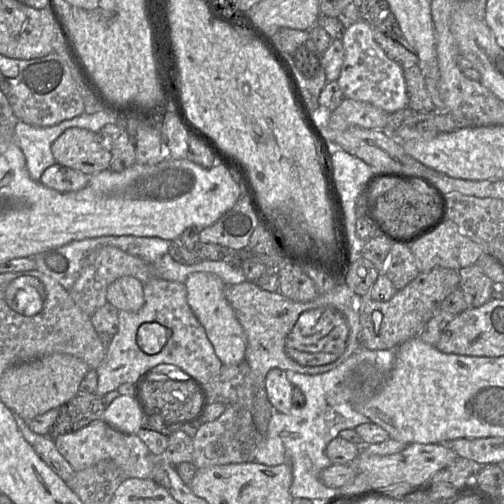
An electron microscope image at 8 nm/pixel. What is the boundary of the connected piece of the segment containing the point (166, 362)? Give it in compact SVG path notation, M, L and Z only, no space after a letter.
M153 278L143 283L144 304L136 312L118 310L118 330L106 346L105 357L95 369L98 385L95 393L101 397L116 390L123 383L134 384L145 373L154 370L182 369L193 378L208 384L222 368L204 327L187 302L186 287L177 281Z

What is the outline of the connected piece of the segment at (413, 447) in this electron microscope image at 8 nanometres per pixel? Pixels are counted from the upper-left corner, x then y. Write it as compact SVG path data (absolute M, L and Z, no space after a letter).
M412 443L391 455L371 454L360 447L360 453L350 464L356 469L356 474L363 474L369 486L377 488L377 491L403 494L425 487L438 471L453 463L457 457L444 443Z

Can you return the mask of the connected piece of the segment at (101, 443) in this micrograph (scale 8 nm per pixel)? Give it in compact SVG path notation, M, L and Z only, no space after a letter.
M95 420L78 431L63 434L53 439L57 450L75 471L86 469L103 460L112 460L122 468L126 477L153 479L152 453L149 448L136 434L123 433L107 424L104 420Z

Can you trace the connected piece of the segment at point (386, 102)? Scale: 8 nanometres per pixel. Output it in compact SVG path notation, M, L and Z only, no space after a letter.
M364 20L354 22L346 29L342 39L345 58L337 80L344 98L367 102L387 112L394 113L409 105L403 68L391 60L373 37L372 24Z

